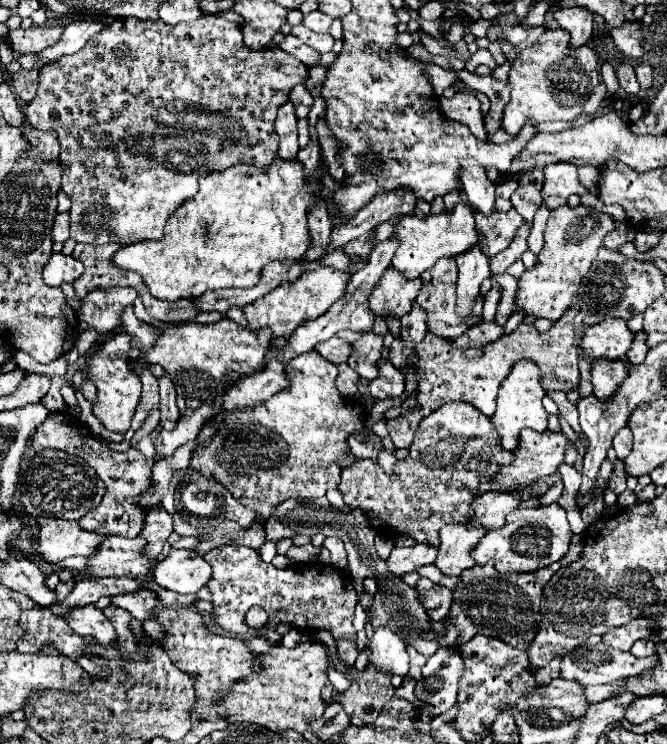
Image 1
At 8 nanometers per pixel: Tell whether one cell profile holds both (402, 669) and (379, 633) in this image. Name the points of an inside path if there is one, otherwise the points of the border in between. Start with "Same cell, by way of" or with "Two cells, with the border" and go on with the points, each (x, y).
Same cell, by way of (394, 649)

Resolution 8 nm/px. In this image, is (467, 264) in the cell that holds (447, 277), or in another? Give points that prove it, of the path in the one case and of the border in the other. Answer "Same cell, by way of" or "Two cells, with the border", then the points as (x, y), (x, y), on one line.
Two cells, with the border (454, 257), (454, 260), (458, 265), (458, 287), (456, 290), (458, 299), (457, 311), (459, 311), (459, 313), (463, 316), (472, 313)

